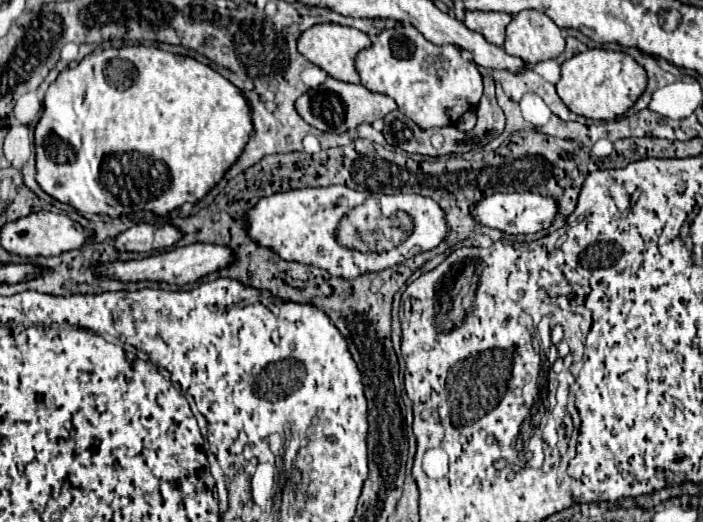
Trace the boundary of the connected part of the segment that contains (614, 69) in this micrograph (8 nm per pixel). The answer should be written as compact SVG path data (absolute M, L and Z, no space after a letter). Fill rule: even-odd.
M586 50L562 64L562 78L556 84L562 102L576 114L592 120L614 120L622 116L644 92L646 70L628 54L614 50Z

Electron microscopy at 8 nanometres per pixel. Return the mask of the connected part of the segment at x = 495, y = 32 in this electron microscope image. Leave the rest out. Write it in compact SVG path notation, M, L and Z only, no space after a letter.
M466 12L464 24L482 34L490 44L502 46L504 44L504 34L506 34L506 26L510 24L512 16L504 14L504 12Z

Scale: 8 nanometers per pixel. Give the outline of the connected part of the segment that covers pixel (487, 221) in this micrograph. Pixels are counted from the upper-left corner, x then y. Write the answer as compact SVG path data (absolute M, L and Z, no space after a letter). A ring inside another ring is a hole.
M512 192L512 194L492 194L480 202L474 204L472 216L482 222L484 226L502 230L506 234L534 234L540 230L546 230L552 226L554 218L558 214L558 202L556 198L548 198L542 194L532 192Z

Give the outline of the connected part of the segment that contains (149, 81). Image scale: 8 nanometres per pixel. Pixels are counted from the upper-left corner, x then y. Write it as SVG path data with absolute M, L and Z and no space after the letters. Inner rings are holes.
M122 46L122 48L106 48L100 52L88 54L76 68L66 68L58 74L58 78L50 84L44 98L44 112L36 124L34 130L34 142L36 142L36 180L40 188L50 194L52 198L74 206L78 212L86 214L106 214L106 216L122 216L132 214L140 210L150 210L154 214L168 214L176 208L180 208L186 202L198 202L202 200L224 176L224 172L238 160L242 154L248 136L252 132L252 118L250 118L250 106L242 92L226 80L222 74L212 70L210 66L180 54L170 54L154 46Z

